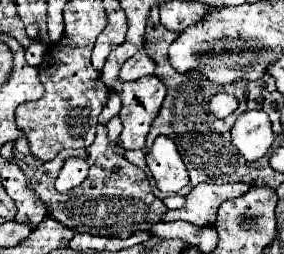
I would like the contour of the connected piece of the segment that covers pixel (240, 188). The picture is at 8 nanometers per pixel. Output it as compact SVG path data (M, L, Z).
M232 182L232 184L198 184L190 190L186 196L186 204L178 210L168 210L162 220L184 220L196 226L212 224L216 218L216 210L224 200L238 198L246 194L250 186L244 182Z

